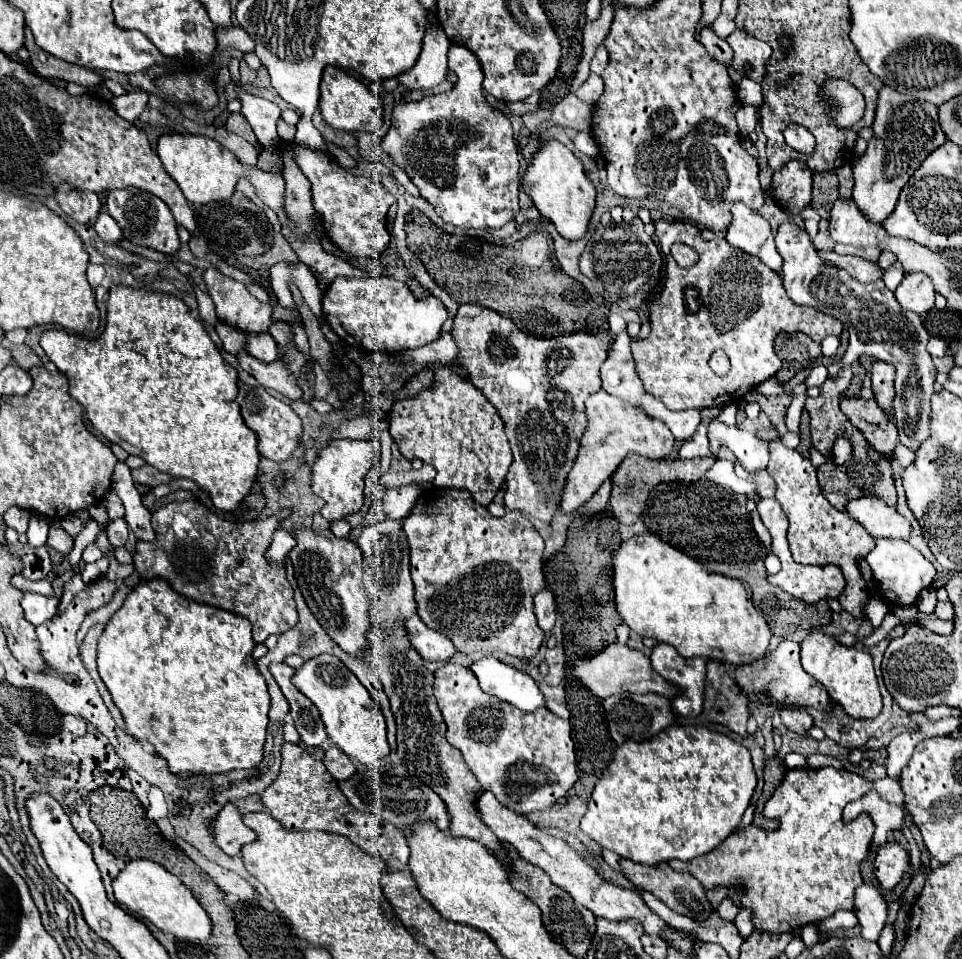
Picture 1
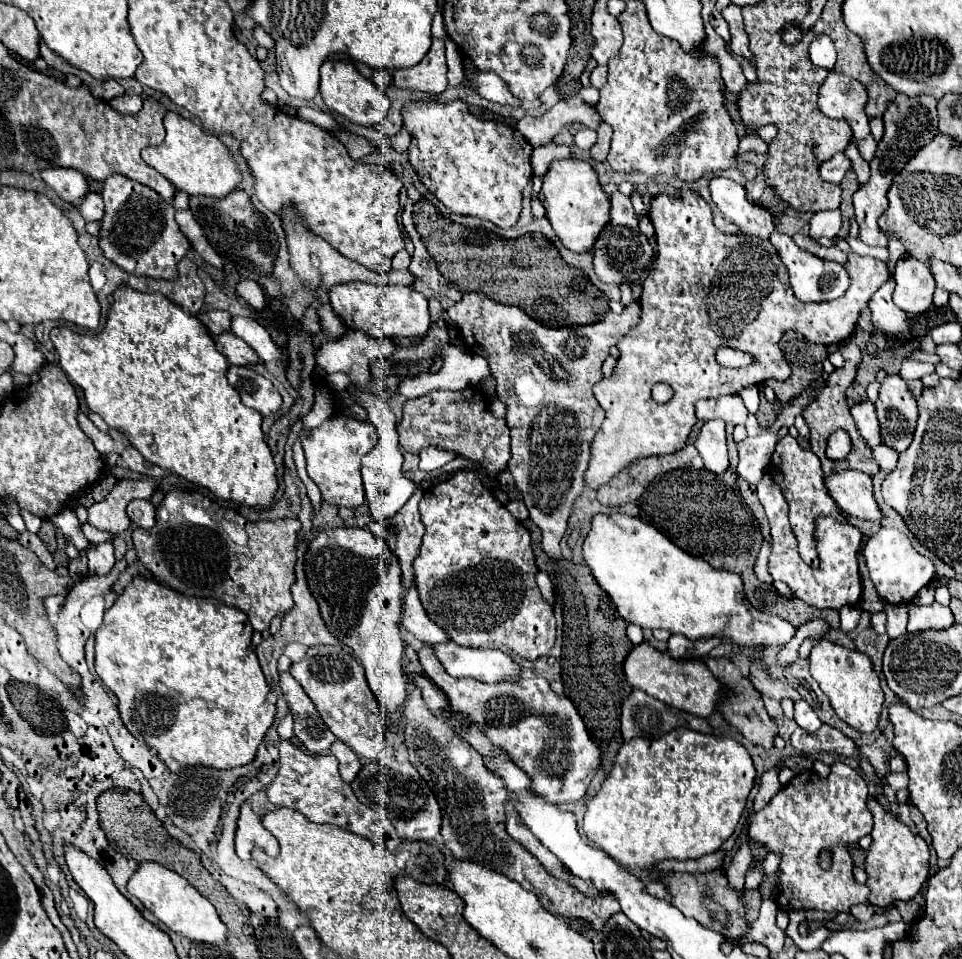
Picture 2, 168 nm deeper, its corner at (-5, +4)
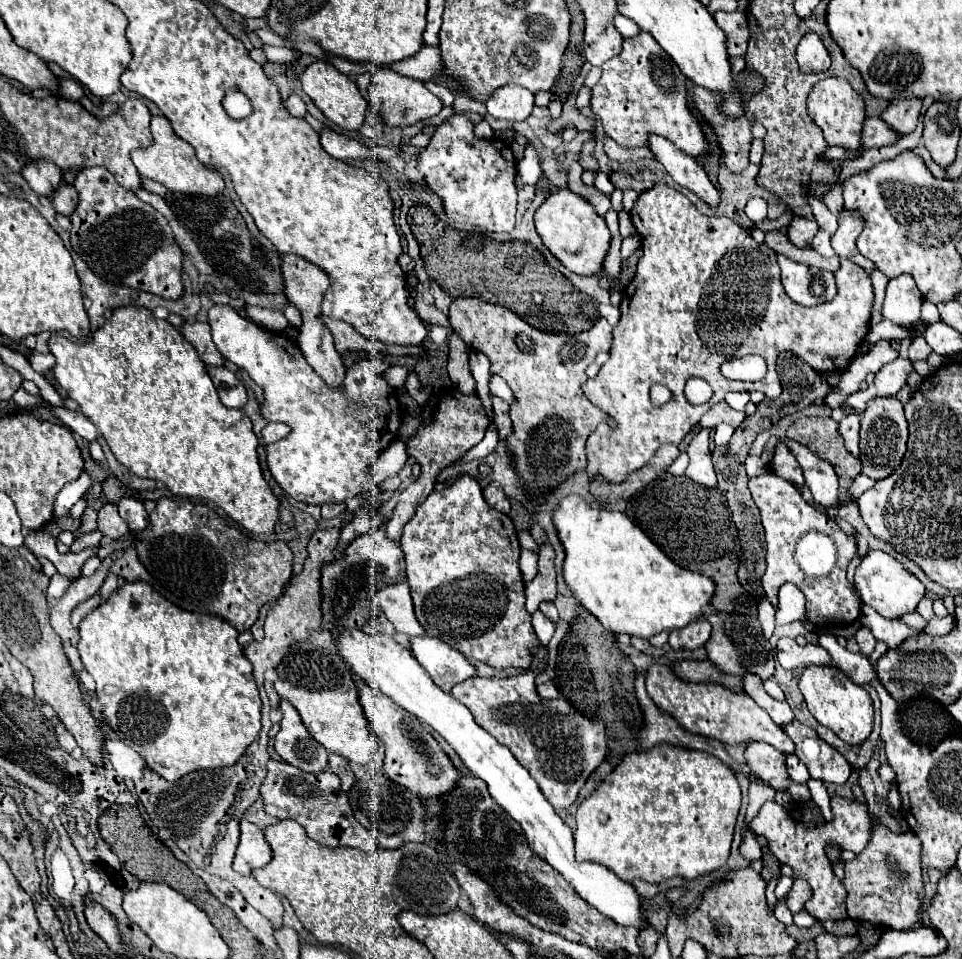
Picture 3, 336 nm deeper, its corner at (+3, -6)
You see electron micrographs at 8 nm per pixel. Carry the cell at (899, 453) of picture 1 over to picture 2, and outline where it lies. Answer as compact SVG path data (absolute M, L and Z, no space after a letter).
M880 444L880 446L874 448L874 458L876 458L876 462L882 470L888 470L888 472L894 470L896 464L898 464L898 456L900 454L894 448L886 446L886 444Z

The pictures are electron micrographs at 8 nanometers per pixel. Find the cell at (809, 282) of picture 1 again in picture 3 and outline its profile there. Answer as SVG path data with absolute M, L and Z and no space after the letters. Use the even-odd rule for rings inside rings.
M778 256L778 264L782 270L782 286L786 294L802 306L818 306L828 300L828 294L836 294L834 274L830 272L814 272L814 268L792 262L786 256ZM816 282L824 282L824 292L814 292Z

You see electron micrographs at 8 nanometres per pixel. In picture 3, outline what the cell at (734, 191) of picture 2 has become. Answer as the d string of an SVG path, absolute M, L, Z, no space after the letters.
M660 136L648 138L648 148L650 148L654 160L664 166L664 170L672 176L674 182L688 188L696 196L700 196L712 208L718 204L718 200L720 200L718 190L714 188L714 184L706 176L706 172L702 170L702 166L692 156L684 154L682 150L676 150L676 146L672 146L672 142L668 142L666 138L660 138Z

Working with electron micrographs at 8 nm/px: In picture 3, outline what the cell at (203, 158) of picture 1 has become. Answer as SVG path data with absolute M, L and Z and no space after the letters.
M154 116L152 122L150 122L150 130L152 130L152 136L154 136L152 146L140 148L140 150L132 150L132 154L130 154L134 166L138 168L138 172L142 176L164 184L172 192L182 192L182 194L216 196L216 194L220 194L224 190L222 174L214 166L202 164L196 158L194 148L188 142L184 142L180 136L174 134L170 122L164 116Z

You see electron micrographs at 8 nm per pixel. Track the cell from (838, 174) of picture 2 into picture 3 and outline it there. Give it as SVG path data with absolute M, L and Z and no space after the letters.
M866 118L864 138L862 138L864 150L894 144L898 138L900 138L900 136L898 136L882 118Z

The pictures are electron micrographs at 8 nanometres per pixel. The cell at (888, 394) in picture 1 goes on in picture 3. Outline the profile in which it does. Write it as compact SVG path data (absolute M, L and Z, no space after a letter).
M894 396L870 400L868 408L862 414L862 428L860 428L862 474L870 476L872 480L882 480L890 476L902 462L902 456L906 452L906 440L908 440L908 422L904 418L902 402Z

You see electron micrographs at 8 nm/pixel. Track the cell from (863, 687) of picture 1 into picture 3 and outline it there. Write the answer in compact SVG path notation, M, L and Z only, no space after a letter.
M810 666L800 676L800 692L804 694L804 700L812 716L822 726L830 728L846 744L856 746L870 736L872 724L874 724L872 698L862 686L854 684L848 676L844 676L844 672L830 666L816 666L816 668Z

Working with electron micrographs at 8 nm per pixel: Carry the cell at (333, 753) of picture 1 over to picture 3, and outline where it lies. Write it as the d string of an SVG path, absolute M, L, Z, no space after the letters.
M330 754L330 770L332 770L340 780L342 780L342 788L348 792L348 790L352 788L354 780L356 780L356 776L354 776L354 772L352 772L348 760L342 758L342 756Z

